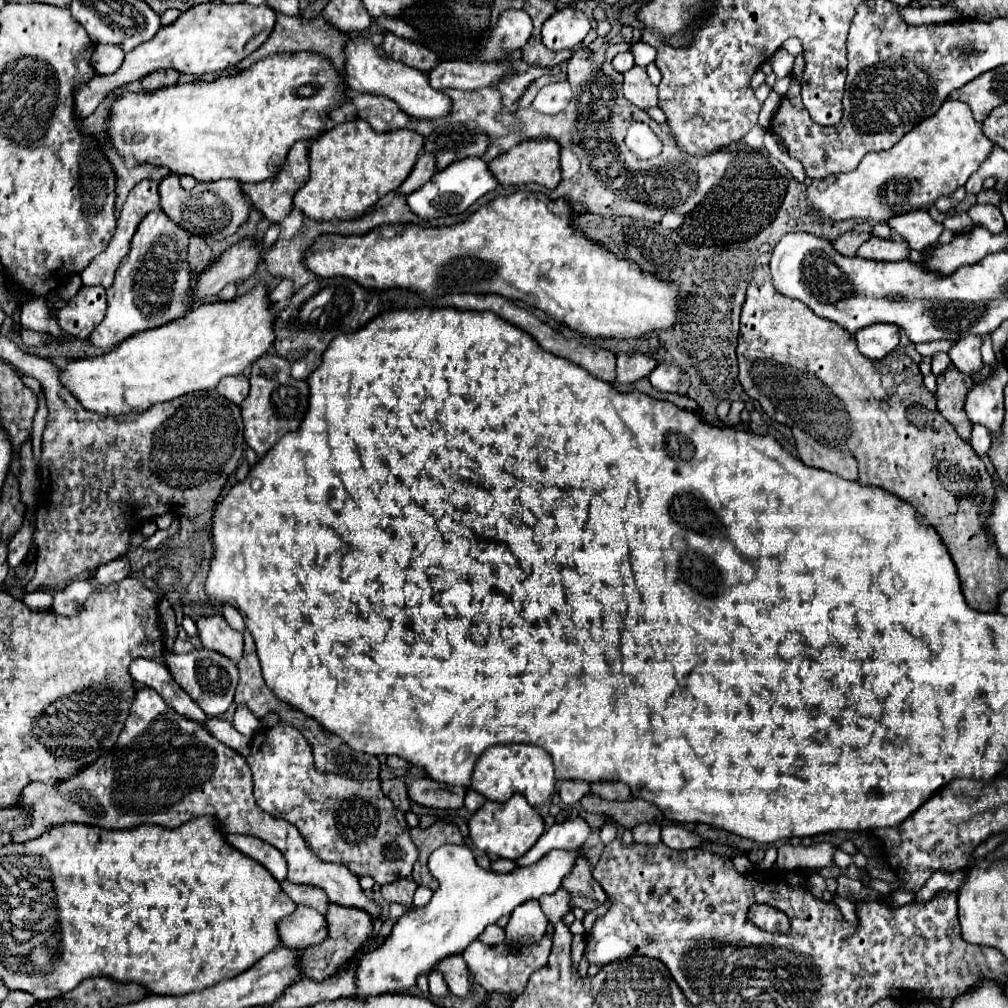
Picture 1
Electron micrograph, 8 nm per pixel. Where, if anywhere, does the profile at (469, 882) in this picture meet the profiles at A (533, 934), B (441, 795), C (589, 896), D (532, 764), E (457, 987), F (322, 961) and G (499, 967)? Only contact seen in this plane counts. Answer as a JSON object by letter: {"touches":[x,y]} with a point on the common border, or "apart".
{"A":{"touches":[523,903]},"B":"apart","C":{"touches":[571,872]},"D":"apart","E":{"touches":[443,958]},"F":{"touches":[358,951]},"G":{"touches":[468,944]}}

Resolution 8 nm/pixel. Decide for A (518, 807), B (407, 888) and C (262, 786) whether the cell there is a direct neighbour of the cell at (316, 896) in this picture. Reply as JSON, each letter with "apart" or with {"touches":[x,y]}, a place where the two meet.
{"A":"apart","B":"apart","C":"apart"}

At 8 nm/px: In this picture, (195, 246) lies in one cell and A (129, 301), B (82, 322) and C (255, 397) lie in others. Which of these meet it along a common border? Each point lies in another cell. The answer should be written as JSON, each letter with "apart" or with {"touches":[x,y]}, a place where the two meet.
{"A":{"touches":[187,257]},"B":"apart","C":"apart"}

